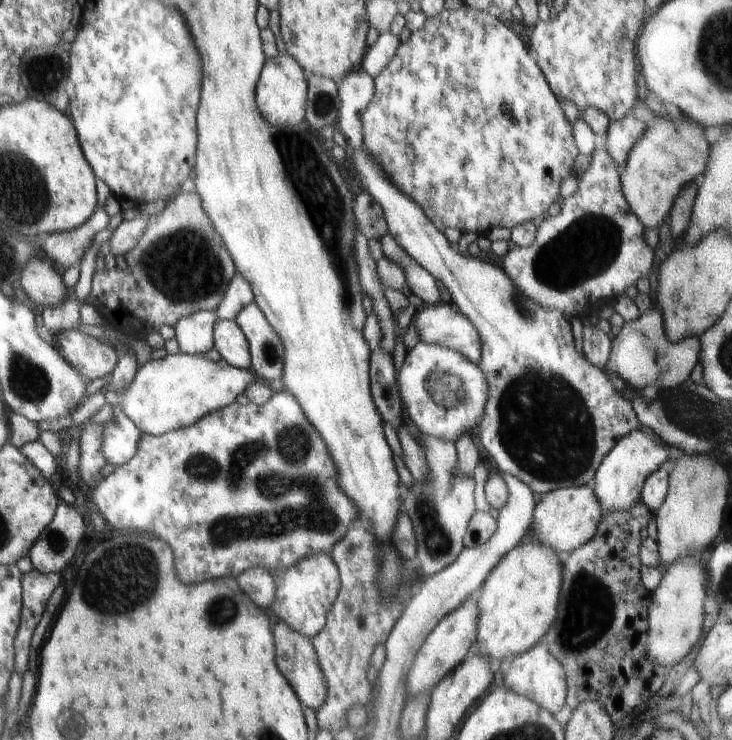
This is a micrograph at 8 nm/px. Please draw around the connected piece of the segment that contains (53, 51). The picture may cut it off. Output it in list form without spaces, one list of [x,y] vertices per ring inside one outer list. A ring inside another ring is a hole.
[[[63,44],[29,48],[20,59],[19,75],[30,99],[46,101],[68,116],[69,98],[65,89],[70,72],[70,53]]]

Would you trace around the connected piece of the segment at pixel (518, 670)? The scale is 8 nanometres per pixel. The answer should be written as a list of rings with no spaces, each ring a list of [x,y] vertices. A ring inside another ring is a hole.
[[[542,642],[536,643],[528,652],[508,660],[496,680],[508,690],[532,699],[538,706],[548,710],[550,714],[556,714],[565,705],[567,682],[564,667]],[[502,674],[504,674],[504,682],[500,682]]]

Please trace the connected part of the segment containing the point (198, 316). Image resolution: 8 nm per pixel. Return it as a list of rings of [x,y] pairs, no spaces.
[[[200,310],[182,317],[173,327],[182,352],[203,355],[213,346],[213,328],[218,320],[214,310]]]

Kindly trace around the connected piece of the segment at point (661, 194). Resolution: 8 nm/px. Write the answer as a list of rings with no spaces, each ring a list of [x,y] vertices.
[[[655,116],[648,126],[646,134],[632,147],[620,171],[621,187],[630,212],[640,219],[645,230],[658,230],[666,224],[664,218],[672,210],[683,186],[692,179],[699,180],[702,177],[710,149],[704,128],[686,118],[668,122]]]

